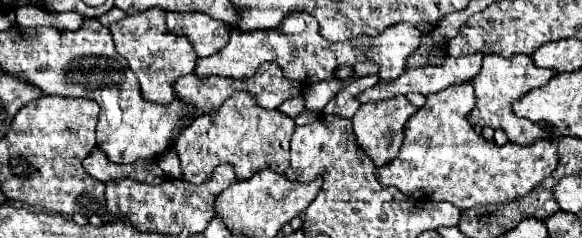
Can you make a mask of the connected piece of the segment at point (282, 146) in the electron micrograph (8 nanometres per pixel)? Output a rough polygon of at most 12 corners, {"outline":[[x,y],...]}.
{"outline":[[244,91],[174,143],[182,179],[288,167],[294,119]]}

